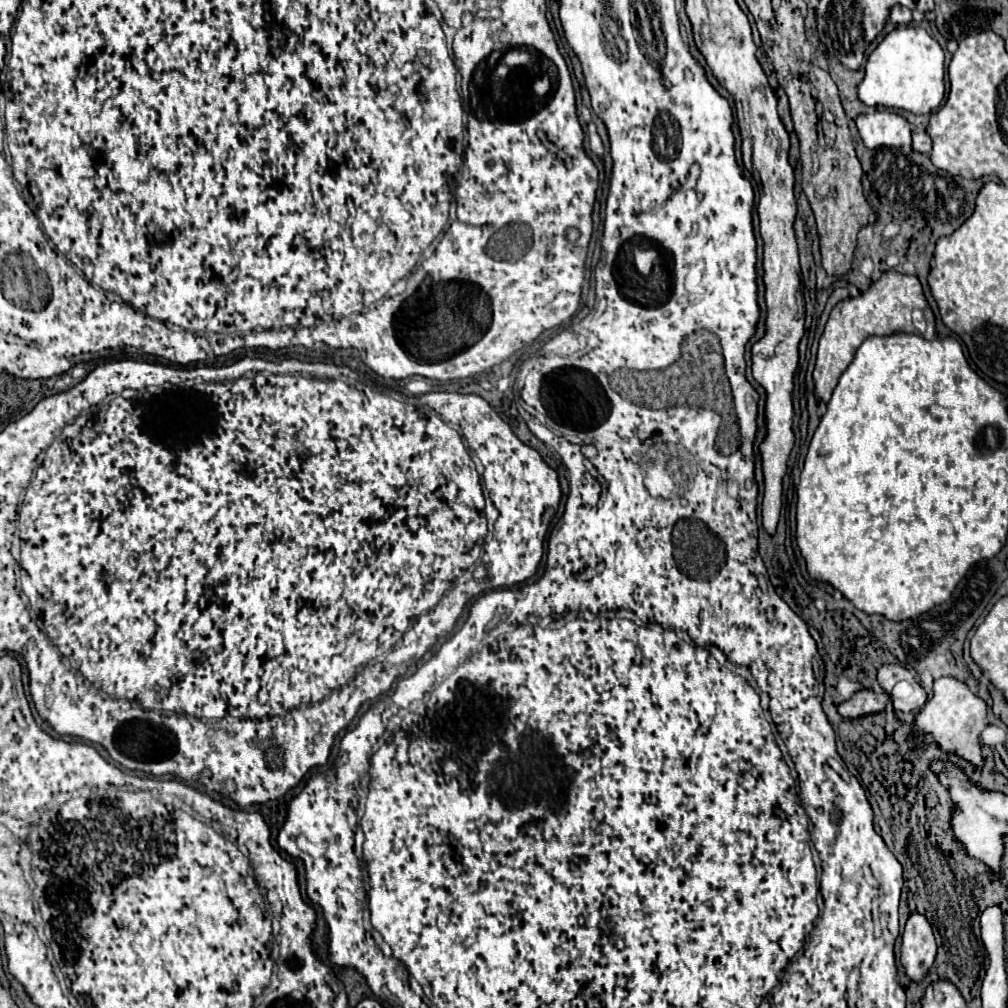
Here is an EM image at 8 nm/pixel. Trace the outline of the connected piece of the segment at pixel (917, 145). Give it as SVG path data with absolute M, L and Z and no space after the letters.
M924 131L914 133L912 139L914 139L914 143L912 143L914 151L920 151L920 153L930 153L932 151L932 139L928 137L928 133L924 133Z

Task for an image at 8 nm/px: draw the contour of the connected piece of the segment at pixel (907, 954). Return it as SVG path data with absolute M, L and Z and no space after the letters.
M914 911L910 913L902 933L902 965L910 979L920 981L932 967L936 957L936 941L928 919Z

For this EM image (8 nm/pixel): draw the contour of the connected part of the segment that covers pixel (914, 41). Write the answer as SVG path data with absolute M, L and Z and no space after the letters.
M904 25L890 31L870 53L864 79L858 83L858 99L868 107L894 107L914 115L926 115L944 99L944 51L920 25Z

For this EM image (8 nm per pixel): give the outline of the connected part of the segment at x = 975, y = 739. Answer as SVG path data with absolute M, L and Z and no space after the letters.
M940 677L934 681L934 695L926 701L924 709L914 719L914 727L918 731L918 745L926 745L930 741L938 743L940 749L952 751L968 761L972 761L978 769L982 765L980 753L980 733L986 727L986 701L970 691L966 683L954 677Z

